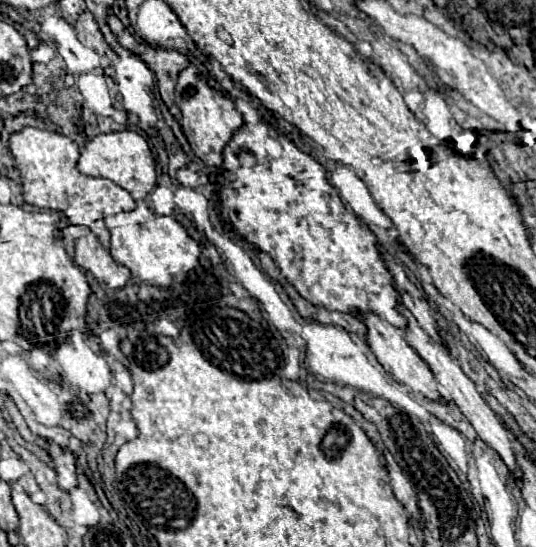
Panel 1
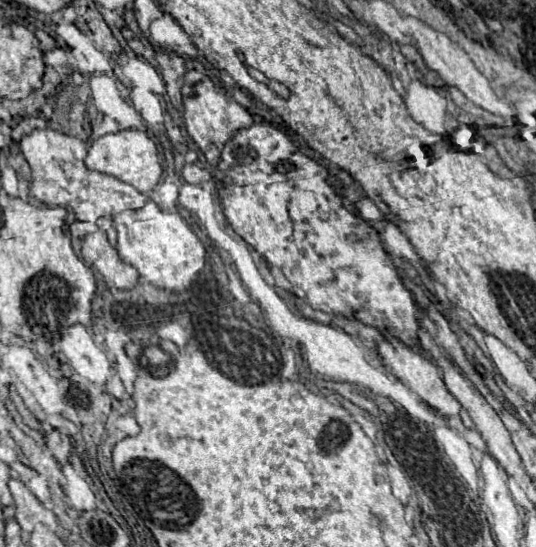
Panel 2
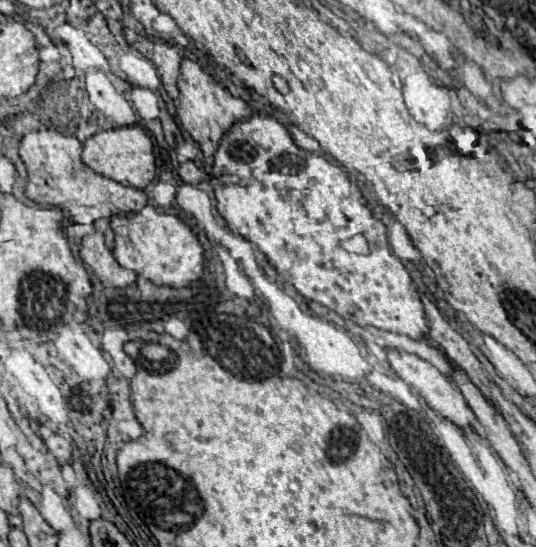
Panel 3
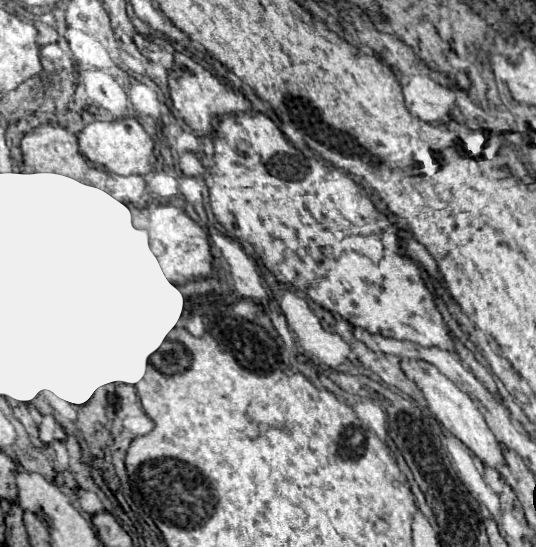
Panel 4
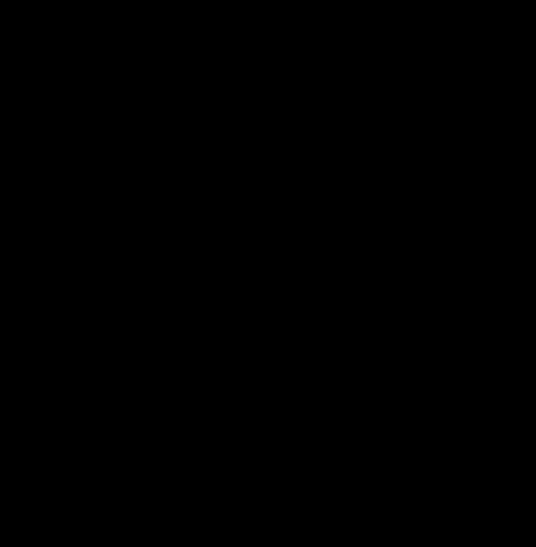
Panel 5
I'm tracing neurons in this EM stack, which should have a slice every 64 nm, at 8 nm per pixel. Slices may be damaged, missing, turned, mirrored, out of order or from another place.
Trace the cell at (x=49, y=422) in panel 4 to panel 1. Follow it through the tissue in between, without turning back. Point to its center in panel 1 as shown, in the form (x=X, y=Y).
(x=65, y=464)

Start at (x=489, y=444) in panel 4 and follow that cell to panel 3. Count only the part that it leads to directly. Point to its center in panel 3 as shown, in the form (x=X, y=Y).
(x=440, y=394)

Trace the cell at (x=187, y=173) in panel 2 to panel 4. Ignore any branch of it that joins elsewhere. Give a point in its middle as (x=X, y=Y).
(x=191, y=167)

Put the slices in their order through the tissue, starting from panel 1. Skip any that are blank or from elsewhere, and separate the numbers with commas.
1, 2, 3, 4

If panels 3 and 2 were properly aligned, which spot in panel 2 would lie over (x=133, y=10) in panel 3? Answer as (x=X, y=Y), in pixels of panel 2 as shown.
(x=140, y=16)

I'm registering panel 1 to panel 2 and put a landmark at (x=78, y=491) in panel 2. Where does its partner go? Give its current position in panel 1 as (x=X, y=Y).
(x=83, y=504)

